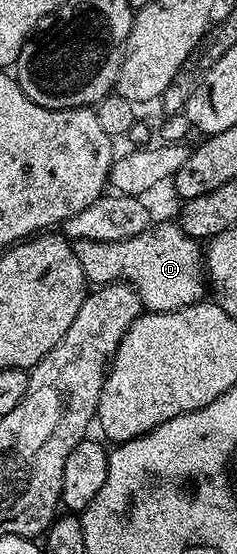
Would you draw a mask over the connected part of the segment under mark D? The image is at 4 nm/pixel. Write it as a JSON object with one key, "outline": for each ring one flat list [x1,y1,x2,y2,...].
{"outline":[[157,223,136,236,112,242,79,239,74,244,74,254,80,261,81,269,87,280,94,285,125,283,137,291,143,308,153,313,167,313,194,305,205,296,206,279,204,276,204,253,201,244,187,235,179,226,170,223]]}

